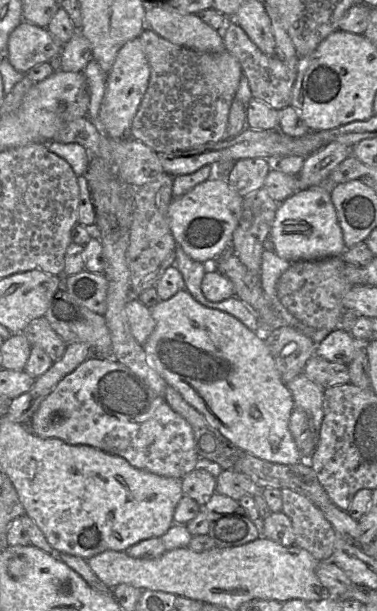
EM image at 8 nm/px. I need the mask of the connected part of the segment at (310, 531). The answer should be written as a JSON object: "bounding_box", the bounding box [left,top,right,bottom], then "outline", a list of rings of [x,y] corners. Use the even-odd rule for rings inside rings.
{"bounding_box":[281,489,338,561],"outline":[[[281,489],[282,512],[292,523],[294,545],[307,550],[318,561],[331,561],[338,538],[322,511],[307,497]]]}

